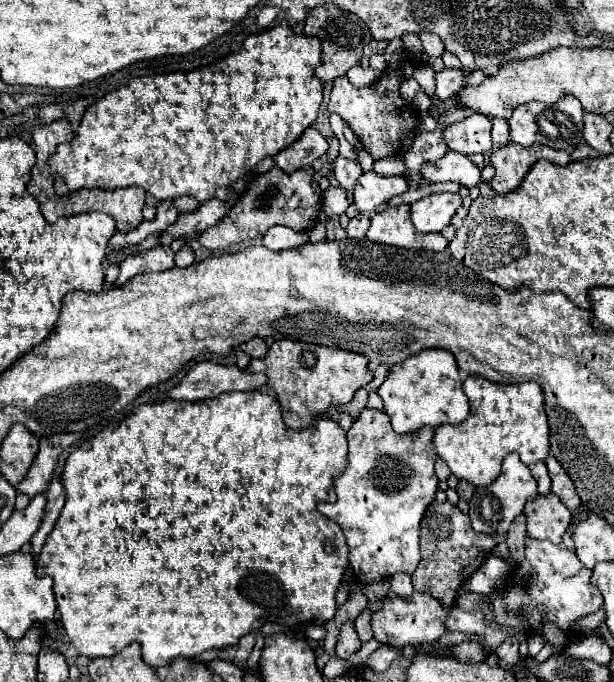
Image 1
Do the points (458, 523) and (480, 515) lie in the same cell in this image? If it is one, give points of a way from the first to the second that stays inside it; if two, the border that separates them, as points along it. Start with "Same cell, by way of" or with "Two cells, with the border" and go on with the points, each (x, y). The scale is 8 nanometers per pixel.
Two cells, with the border (468, 514), (470, 518), (470, 523), (472, 524), (473, 530), (475, 532), (480, 532), (482, 533), (482, 535), (489, 535), (494, 537)

